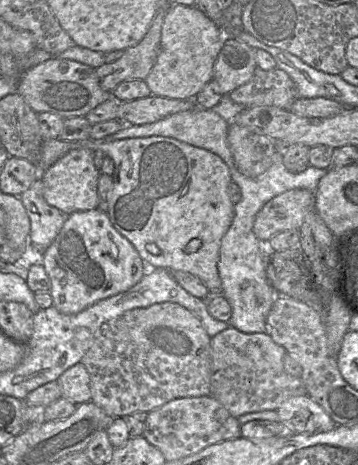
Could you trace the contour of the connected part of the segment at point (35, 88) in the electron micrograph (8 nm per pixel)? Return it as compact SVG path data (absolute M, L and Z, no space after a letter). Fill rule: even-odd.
M52 57L25 71L16 85L16 92L36 113L50 112L63 119L85 117L91 110L111 98L111 93L101 88L94 68L59 57Z

